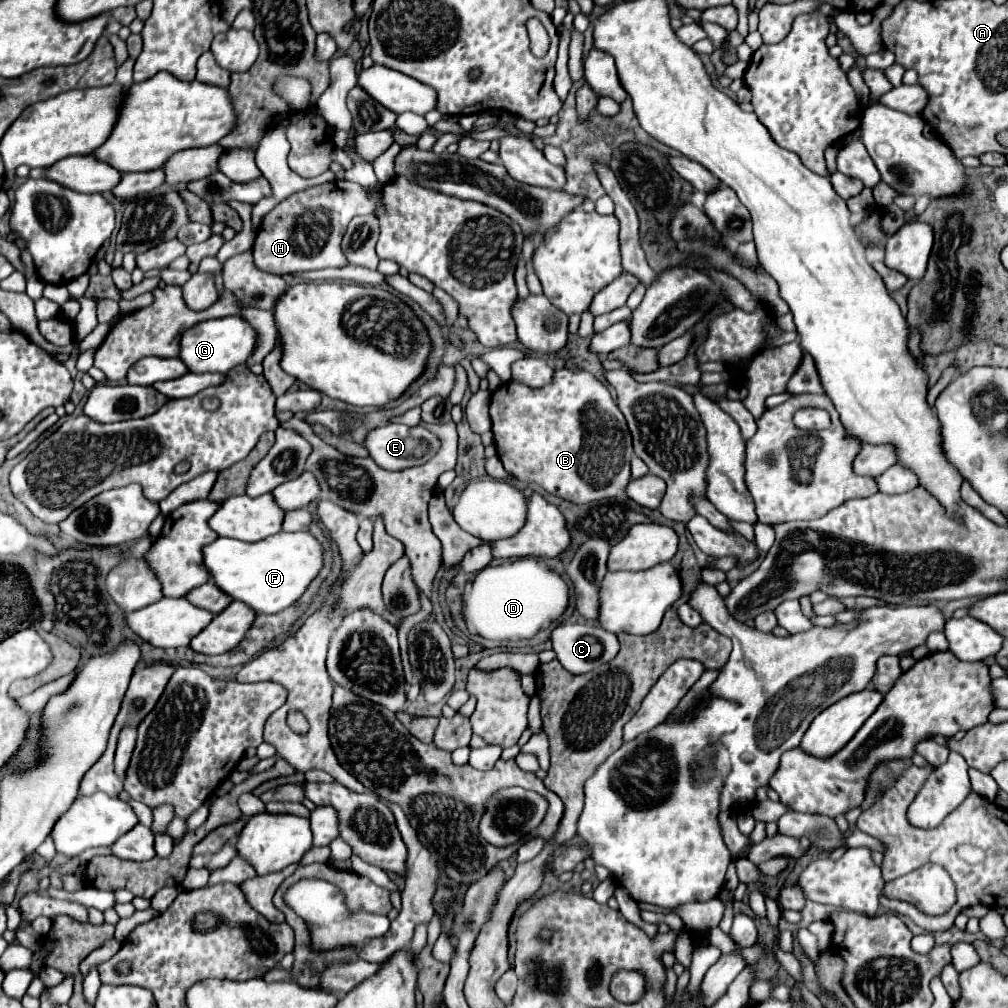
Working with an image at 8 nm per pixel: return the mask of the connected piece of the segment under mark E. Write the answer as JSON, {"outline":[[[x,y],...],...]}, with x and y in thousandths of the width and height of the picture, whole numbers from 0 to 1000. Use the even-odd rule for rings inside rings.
{"outline":[[[387,420],[383,424],[371,426],[365,432],[363,445],[367,447],[367,453],[373,459],[377,459],[377,463],[395,467],[395,465],[403,465],[403,463],[421,461],[425,455],[429,455],[429,451],[433,451],[433,447],[437,447],[437,436],[429,428],[425,428],[421,422],[405,424],[405,422],[397,422],[397,420]]]}

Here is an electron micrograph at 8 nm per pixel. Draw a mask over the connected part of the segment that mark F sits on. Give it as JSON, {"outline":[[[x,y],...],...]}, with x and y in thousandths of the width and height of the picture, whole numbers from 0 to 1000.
{"outline":[[[274,529],[254,539],[216,533],[200,547],[208,576],[232,596],[246,598],[254,608],[276,608],[288,602],[319,561],[317,539],[308,529]]]}

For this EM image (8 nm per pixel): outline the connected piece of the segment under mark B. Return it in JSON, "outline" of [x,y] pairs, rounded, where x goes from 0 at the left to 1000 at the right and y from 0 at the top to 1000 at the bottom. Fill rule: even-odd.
{"outline":[[[552,366],[548,382],[542,382],[538,386],[526,386],[522,382],[504,378],[488,390],[486,414],[492,447],[500,465],[516,477],[536,481],[546,491],[577,501],[595,495],[607,495],[615,487],[619,487],[625,477],[627,434],[621,424],[619,412],[615,410],[603,384],[583,368]],[[581,410],[589,410],[587,426],[579,422]]]}

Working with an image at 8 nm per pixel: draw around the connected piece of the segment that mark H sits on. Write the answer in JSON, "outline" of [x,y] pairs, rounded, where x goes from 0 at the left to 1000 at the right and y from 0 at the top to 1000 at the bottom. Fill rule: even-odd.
{"outline":[[[333,179],[296,189],[288,193],[286,197],[278,199],[260,217],[260,223],[256,227],[256,233],[250,245],[252,263],[272,273],[312,269],[312,267],[323,267],[323,265],[343,265],[345,259],[341,257],[341,251],[337,247],[339,233],[349,215],[367,213],[372,210],[372,205],[372,201],[366,197],[361,187],[343,179]],[[317,207],[321,209],[319,211],[321,217],[325,215],[323,221],[312,221],[308,225],[302,225],[302,223],[298,225],[298,219],[302,219],[308,213],[315,213]]]}

